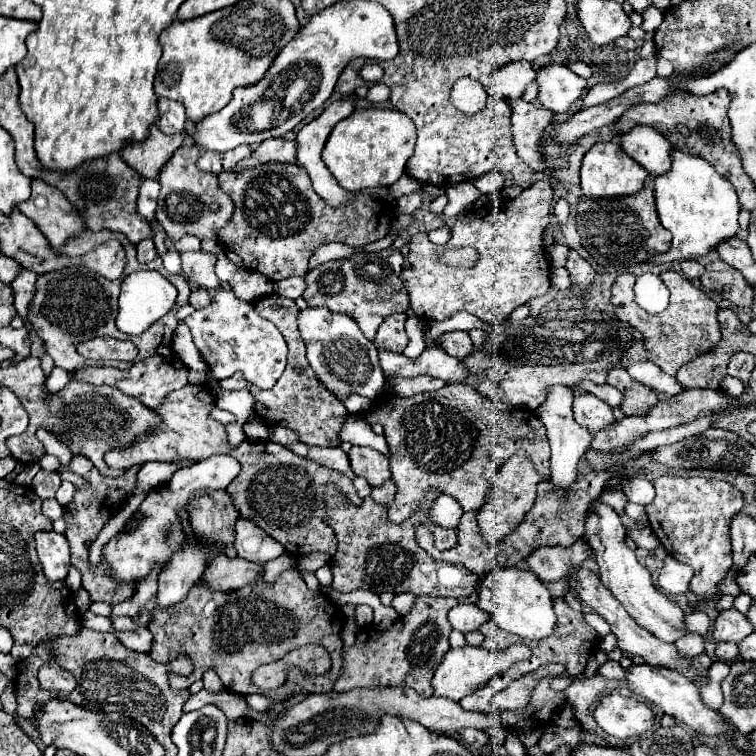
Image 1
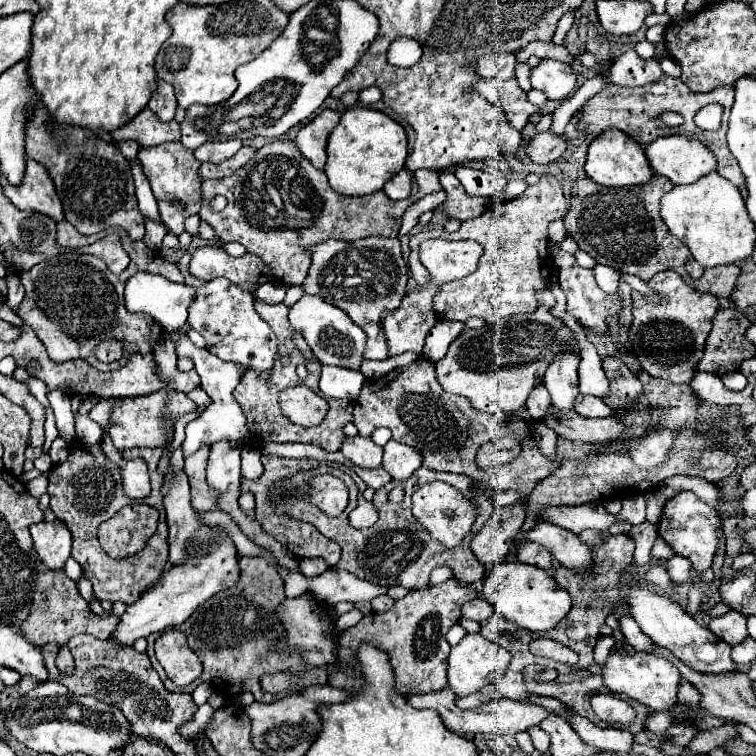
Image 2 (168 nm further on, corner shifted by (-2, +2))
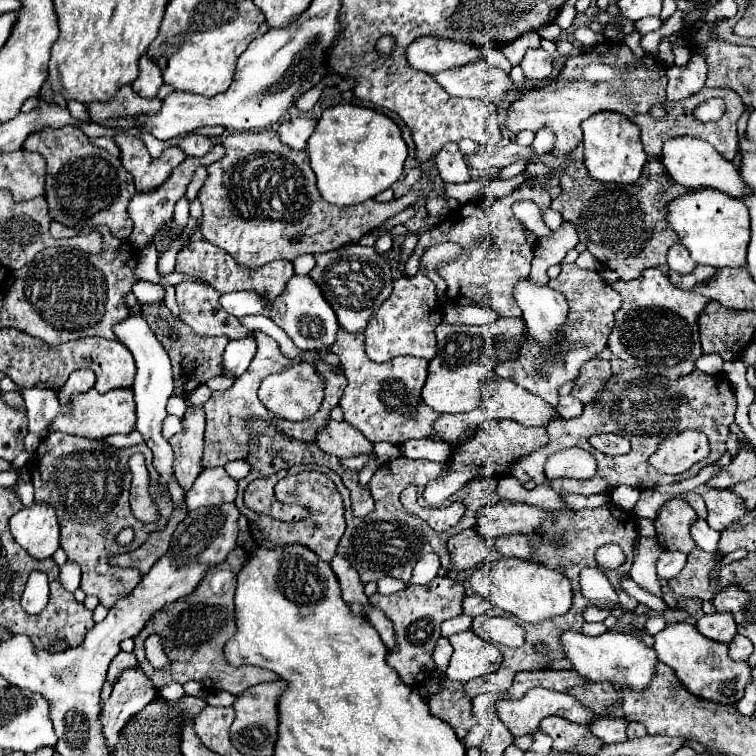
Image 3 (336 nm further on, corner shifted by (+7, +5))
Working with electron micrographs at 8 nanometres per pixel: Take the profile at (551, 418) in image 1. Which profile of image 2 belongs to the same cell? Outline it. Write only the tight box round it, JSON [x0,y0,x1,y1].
[543,353,579,411]

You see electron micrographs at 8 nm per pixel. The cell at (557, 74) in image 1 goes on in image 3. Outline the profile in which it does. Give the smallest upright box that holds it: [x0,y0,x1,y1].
[520,48,552,80]

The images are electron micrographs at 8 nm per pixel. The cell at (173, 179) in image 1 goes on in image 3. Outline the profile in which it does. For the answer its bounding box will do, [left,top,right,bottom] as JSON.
[114,132,186,192]

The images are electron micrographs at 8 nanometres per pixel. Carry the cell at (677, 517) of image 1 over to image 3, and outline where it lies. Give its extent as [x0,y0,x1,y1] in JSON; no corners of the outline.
[654,498,696,554]

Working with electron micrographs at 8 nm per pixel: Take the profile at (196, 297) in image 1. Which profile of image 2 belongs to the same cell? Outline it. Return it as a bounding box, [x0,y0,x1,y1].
[125,271,197,331]

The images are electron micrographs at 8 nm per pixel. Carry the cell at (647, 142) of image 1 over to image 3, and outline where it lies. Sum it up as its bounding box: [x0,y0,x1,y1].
[664,138,748,198]

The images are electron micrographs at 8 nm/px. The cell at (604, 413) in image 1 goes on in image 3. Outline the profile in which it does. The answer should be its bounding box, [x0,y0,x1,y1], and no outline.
[556,394,584,420]

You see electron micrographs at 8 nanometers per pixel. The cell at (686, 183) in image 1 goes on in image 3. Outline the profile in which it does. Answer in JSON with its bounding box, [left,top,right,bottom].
[668,190,750,268]

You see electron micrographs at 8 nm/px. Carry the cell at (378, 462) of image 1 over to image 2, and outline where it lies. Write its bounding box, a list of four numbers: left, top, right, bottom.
[341,435,383,469]

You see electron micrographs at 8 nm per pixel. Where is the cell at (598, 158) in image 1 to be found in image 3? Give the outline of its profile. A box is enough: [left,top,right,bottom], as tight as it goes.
[582,112,648,184]

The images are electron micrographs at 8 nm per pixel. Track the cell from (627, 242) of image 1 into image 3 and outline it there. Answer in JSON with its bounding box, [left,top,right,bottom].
[552,160,688,280]

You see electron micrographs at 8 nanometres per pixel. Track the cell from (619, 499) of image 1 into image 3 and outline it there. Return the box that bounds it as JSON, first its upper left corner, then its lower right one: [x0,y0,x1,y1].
[492,534,532,560]

